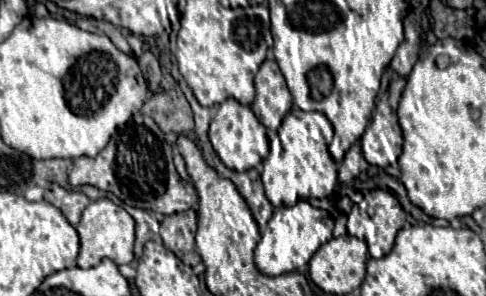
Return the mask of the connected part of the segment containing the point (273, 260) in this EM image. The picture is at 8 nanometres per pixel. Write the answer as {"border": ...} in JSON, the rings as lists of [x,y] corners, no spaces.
{"border":[[[298,201],[292,207],[284,207],[284,209],[276,209],[272,219],[268,221],[266,231],[262,233],[262,239],[256,247],[254,253],[254,261],[256,267],[270,277],[276,275],[284,275],[290,271],[296,271],[304,265],[308,265],[308,261],[312,259],[312,255],[326,243],[332,239],[332,229],[334,229],[334,219],[328,211],[324,209],[314,209],[310,207],[306,201]]]}

